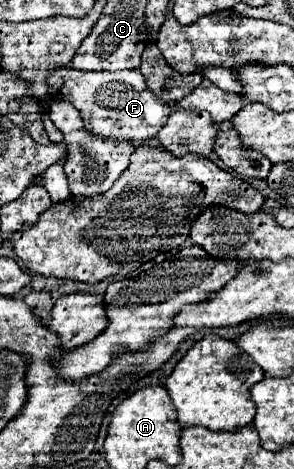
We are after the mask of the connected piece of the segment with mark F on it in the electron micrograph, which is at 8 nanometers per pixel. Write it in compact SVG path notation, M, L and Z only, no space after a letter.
M59 68L49 76L49 92L49 98L53 100L71 100L81 112L87 130L99 138L117 142L129 140L133 144L143 144L145 140L157 136L171 114L171 108L147 88L139 70L81 72L73 68Z

